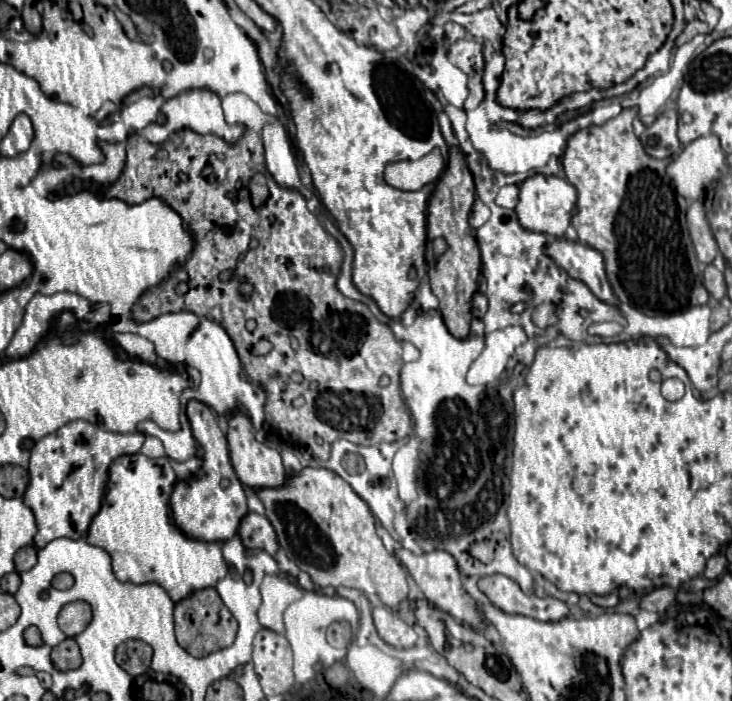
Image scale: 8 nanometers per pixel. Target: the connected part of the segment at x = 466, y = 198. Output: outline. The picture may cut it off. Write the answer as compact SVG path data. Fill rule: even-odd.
M452 149L448 167L446 167L444 175L440 177L436 191L430 197L430 205L428 205L428 253L426 253L426 261L428 261L430 287L432 287L432 293L440 301L440 313L444 317L444 323L446 323L448 331L458 339L466 339L470 335L472 297L478 291L478 279L480 279L480 271L482 271L480 249L478 249L476 237L474 237L472 227L470 227L470 213L474 207L474 199L476 199L474 179L472 179L468 165L466 165L466 159L462 153L456 153ZM436 237L444 237L450 245L450 249L440 257L434 257L434 253L432 253L432 241Z

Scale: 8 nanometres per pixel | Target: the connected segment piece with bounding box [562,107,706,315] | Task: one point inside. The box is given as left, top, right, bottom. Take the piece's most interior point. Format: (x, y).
(627, 209)

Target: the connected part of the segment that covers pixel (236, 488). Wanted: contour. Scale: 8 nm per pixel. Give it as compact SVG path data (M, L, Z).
M190 401L186 407L186 415L190 419L192 433L204 455L202 455L200 473L194 475L192 479L178 481L174 487L174 495L170 497L174 523L178 523L178 527L182 527L182 531L186 531L186 535L194 539L206 539L206 541L232 539L238 535L238 527L248 513L248 505L246 505L244 487L230 461L228 441L220 431L214 413L204 403Z

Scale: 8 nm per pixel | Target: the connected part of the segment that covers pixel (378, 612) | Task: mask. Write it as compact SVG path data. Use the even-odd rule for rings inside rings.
M376 607L374 609L374 625L378 635L392 647L408 649L416 645L416 631L412 625L408 625L402 617L392 613L388 607Z

